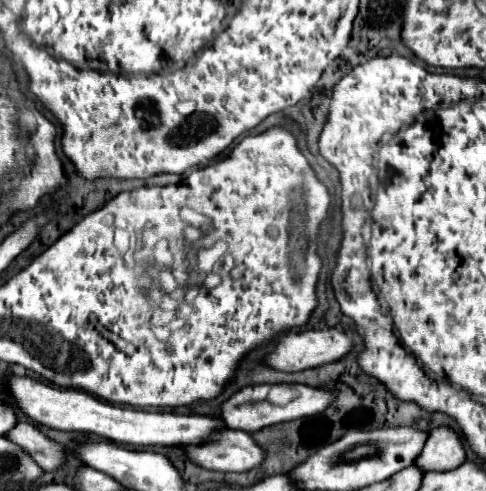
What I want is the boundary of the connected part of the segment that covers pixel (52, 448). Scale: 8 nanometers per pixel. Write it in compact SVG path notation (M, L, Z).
M22 422L18 424L8 438L14 444L22 444L22 448L28 448L28 452L32 452L32 458L46 470L46 472L56 472L64 466L66 462L66 448L48 438L40 428L36 428L34 424Z

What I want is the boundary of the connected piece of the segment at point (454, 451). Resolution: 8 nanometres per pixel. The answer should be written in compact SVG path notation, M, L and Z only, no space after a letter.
M440 426L430 432L424 452L420 454L420 460L416 460L416 464L426 472L454 470L464 460L466 460L466 450L464 450L460 434L448 426Z

